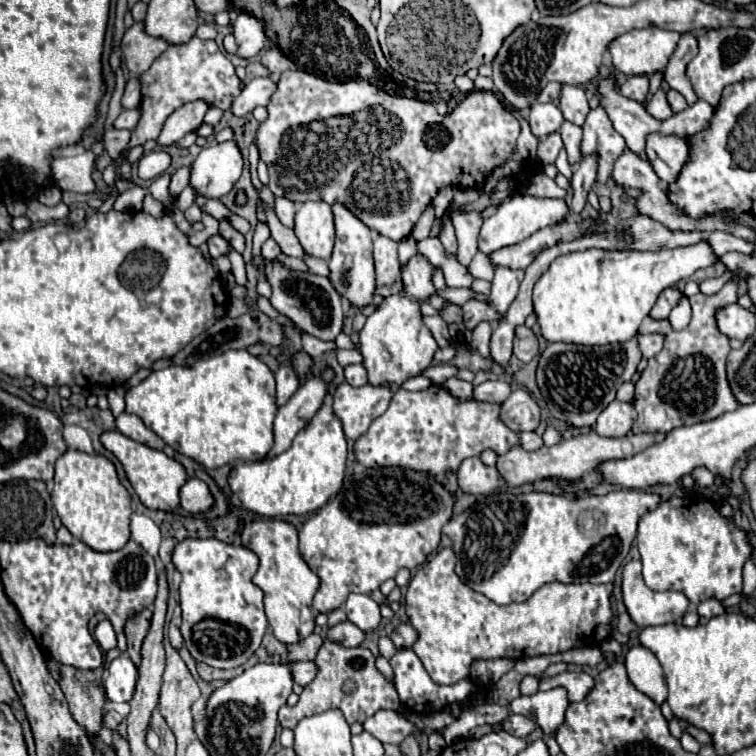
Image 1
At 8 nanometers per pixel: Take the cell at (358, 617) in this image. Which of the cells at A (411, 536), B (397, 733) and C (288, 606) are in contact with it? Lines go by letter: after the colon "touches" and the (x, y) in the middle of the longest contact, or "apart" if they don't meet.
A: touches (355, 592)
B: apart
C: apart

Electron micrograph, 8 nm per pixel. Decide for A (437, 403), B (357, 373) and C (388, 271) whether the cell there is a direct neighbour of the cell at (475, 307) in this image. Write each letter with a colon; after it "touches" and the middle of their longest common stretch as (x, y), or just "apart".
A: apart
B: apart
C: apart

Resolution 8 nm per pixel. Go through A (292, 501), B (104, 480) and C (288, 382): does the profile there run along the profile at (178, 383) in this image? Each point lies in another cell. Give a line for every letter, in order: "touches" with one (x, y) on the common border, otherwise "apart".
A: touches (248, 461)
B: apart
C: touches (275, 391)

